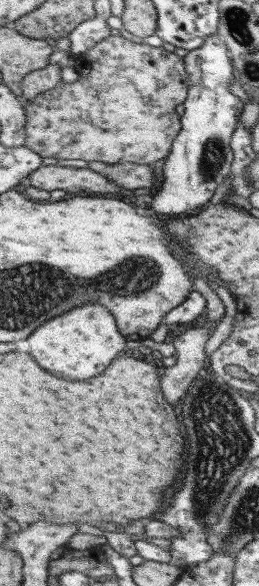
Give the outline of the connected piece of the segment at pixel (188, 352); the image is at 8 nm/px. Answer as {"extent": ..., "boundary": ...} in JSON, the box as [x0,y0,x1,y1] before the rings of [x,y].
{"extent":[161,323,215,406],"boundary":[[[204,323],[187,329],[172,342],[176,363],[167,367],[161,377],[161,386],[169,404],[175,406],[182,400],[193,380],[208,370],[210,356],[207,355],[207,342],[211,340],[215,330],[215,324]]]}

